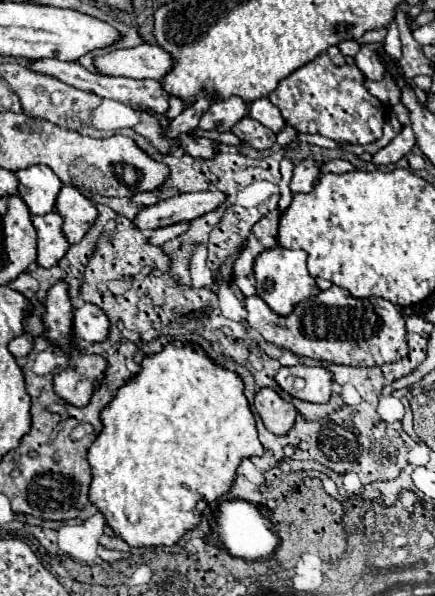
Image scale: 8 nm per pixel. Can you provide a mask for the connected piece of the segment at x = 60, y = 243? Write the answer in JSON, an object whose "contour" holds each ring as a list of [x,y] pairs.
{"contour":[[[50,212],[44,216],[32,216],[32,224],[38,234],[36,264],[42,268],[52,268],[70,246],[62,232],[62,218],[56,212]]]}

